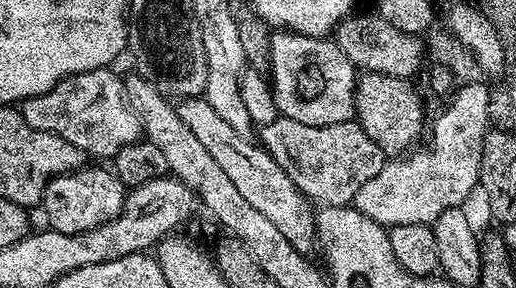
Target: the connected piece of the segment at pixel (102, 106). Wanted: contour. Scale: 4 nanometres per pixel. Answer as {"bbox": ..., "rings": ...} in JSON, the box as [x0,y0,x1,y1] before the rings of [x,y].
{"bbox":[18,67,142,158],"rings":[[[105,67],[76,73],[62,79],[42,95],[27,97],[18,105],[22,119],[38,131],[50,131],[66,139],[66,143],[74,143],[74,147],[81,149],[89,158],[114,158],[120,148],[134,144],[142,137],[140,117],[133,111],[132,102],[124,91],[121,74],[114,70]]]}

